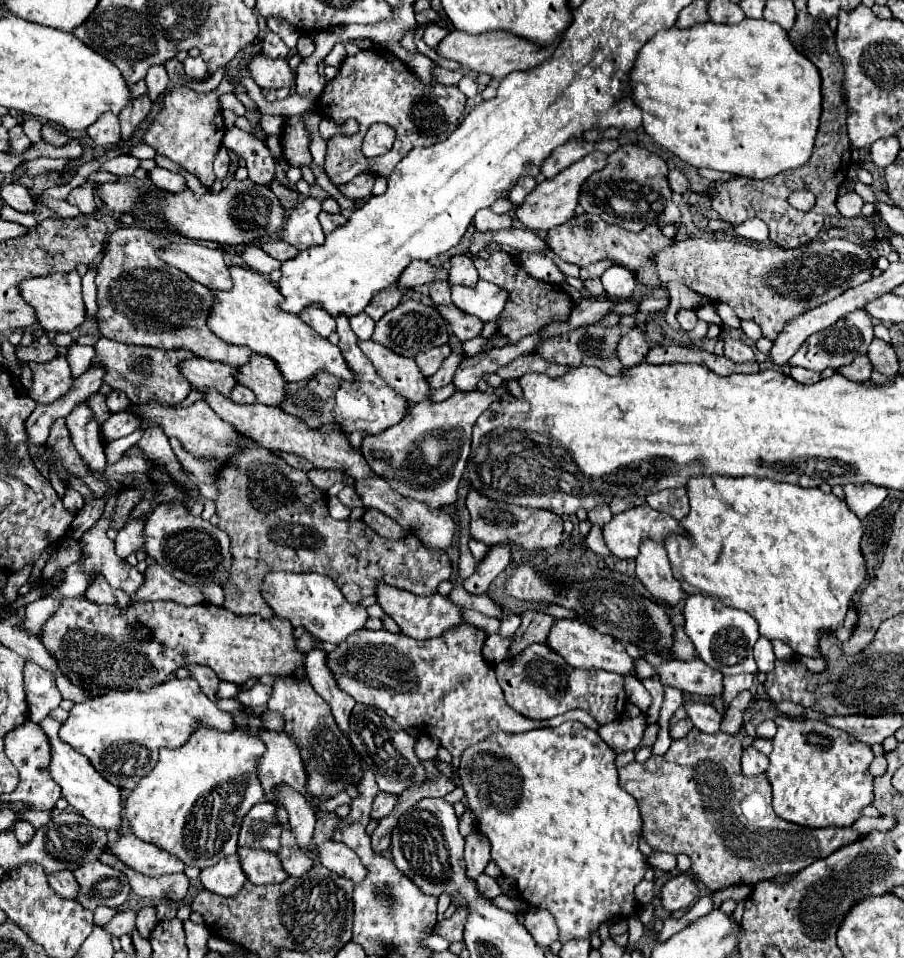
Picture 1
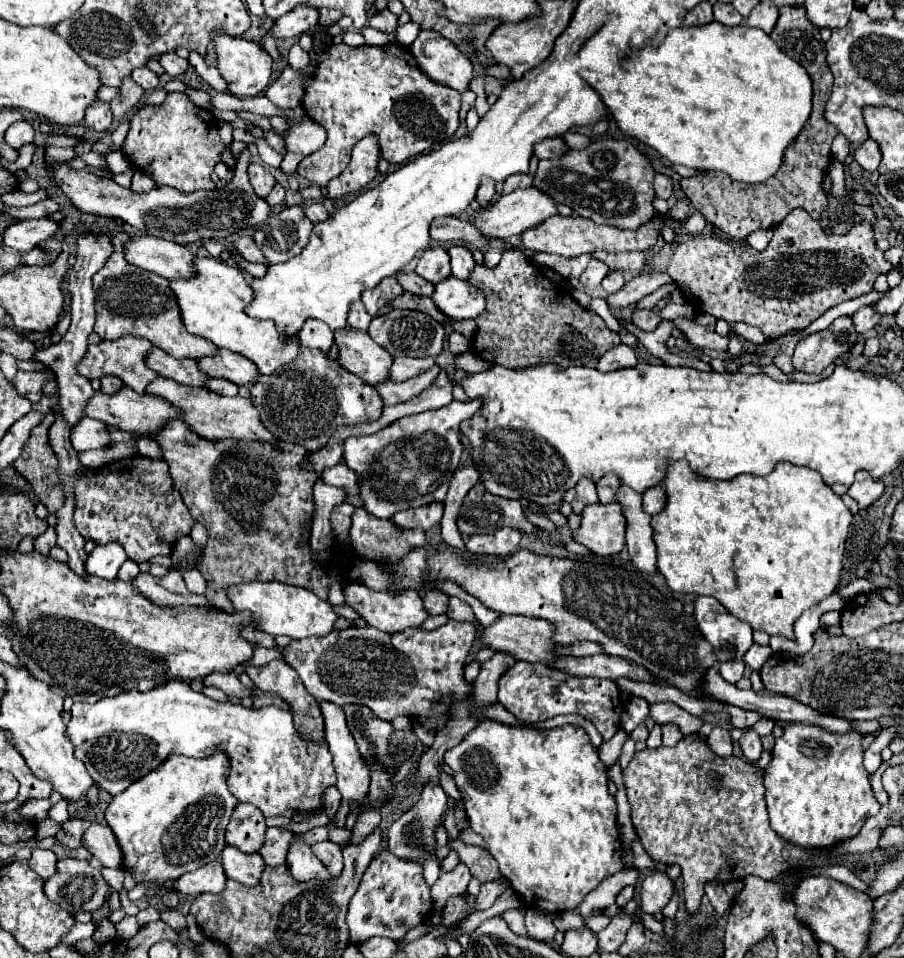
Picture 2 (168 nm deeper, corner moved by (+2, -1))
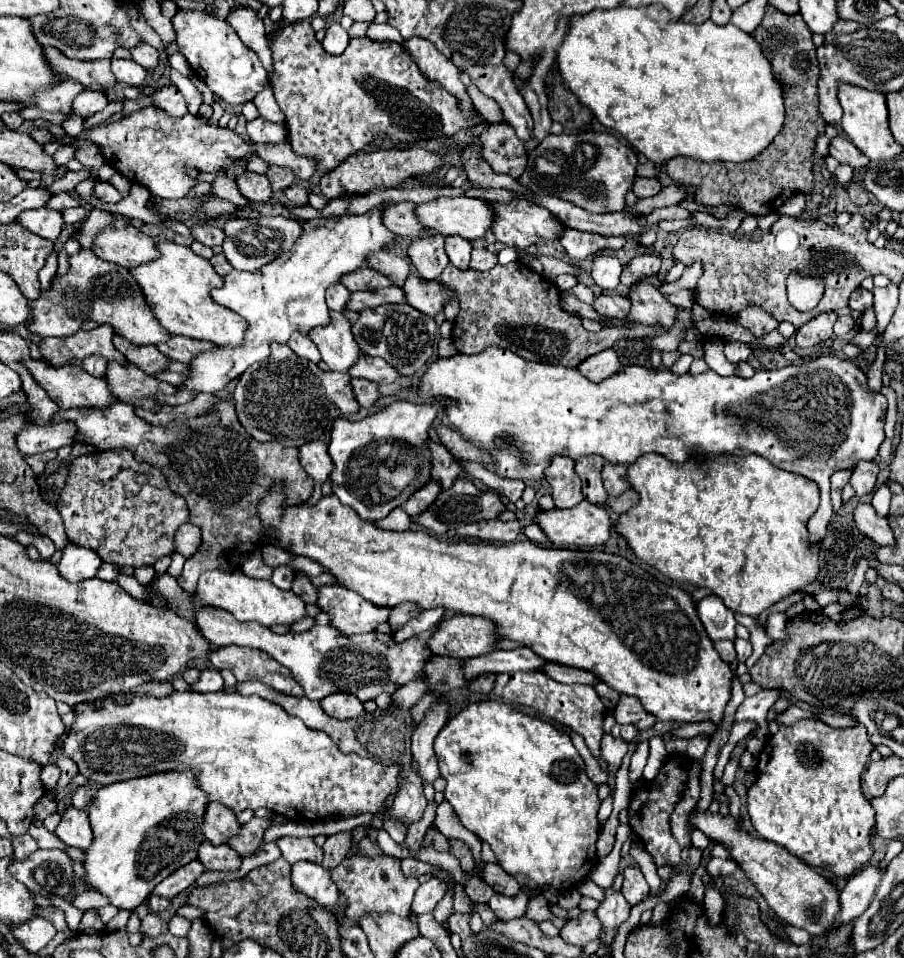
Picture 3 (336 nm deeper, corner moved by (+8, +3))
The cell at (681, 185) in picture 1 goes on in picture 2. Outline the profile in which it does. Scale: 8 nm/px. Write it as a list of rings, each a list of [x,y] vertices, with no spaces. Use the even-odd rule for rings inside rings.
[[[657,174],[653,186],[655,186],[657,198],[665,198],[667,200],[673,194],[673,180],[669,176],[665,176],[665,174]]]

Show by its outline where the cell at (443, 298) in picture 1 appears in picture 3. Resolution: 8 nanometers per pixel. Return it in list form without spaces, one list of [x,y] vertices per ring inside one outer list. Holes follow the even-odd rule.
[[[379,250],[379,252],[373,252],[367,256],[367,266],[385,274],[387,278],[393,280],[395,286],[403,286],[403,280],[407,278],[409,274],[409,262],[401,256],[395,256],[387,250]]]

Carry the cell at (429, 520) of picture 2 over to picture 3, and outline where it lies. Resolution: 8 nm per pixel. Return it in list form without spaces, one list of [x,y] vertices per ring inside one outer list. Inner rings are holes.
[[[429,480],[421,490],[417,490],[405,504],[403,504],[403,510],[409,514],[409,516],[415,516],[415,514],[421,514],[431,502],[433,498],[441,492],[441,484],[435,482],[435,480]]]

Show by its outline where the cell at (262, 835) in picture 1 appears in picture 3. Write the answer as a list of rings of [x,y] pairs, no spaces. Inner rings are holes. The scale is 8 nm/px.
[[[209,802],[205,806],[205,816],[203,816],[203,836],[219,846],[225,844],[227,838],[235,836],[239,832],[239,822],[235,820],[235,814],[231,814],[225,806],[219,806],[215,802]]]

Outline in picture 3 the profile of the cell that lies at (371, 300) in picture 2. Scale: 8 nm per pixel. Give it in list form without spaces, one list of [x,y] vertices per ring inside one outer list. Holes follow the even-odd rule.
[[[361,268],[361,270],[353,270],[351,274],[345,274],[341,284],[349,290],[375,290],[375,288],[387,288],[391,286],[391,280],[371,268]]]

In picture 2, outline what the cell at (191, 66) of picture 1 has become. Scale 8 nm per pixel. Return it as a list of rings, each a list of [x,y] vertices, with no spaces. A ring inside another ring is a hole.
[[[175,52],[163,54],[163,56],[159,58],[159,62],[161,62],[161,66],[165,68],[165,72],[171,74],[171,76],[181,76],[181,74],[185,74],[187,68],[189,68],[189,62],[183,60],[183,58],[179,58]]]

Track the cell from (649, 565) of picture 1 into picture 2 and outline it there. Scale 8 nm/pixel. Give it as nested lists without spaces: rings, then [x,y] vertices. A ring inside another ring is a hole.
[[[621,486],[617,492],[617,502],[625,510],[627,518],[627,550],[631,556],[631,562],[637,570],[645,574],[657,572],[657,548],[653,542],[653,530],[651,530],[651,514],[643,512],[641,508],[641,494]]]

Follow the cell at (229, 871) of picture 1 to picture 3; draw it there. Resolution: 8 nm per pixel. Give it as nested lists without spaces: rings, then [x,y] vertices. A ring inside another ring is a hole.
[[[193,860],[187,866],[181,866],[173,874],[169,874],[163,882],[159,882],[155,886],[153,894],[161,896],[161,898],[175,898],[179,892],[183,892],[185,888],[189,888],[201,876],[203,870],[205,870],[203,864],[199,864],[199,860]]]

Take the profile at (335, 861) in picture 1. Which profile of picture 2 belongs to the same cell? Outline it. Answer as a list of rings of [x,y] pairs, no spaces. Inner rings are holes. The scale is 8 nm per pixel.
[[[325,840],[325,842],[313,844],[311,850],[325,864],[325,868],[327,868],[327,872],[331,876],[339,876],[341,874],[341,870],[343,870],[343,856],[341,856],[341,846],[339,844],[335,844],[331,840]]]

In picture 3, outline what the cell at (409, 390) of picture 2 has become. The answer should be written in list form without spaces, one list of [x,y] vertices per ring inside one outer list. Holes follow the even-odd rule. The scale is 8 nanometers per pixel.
[[[351,378],[351,388],[353,388],[353,396],[361,408],[371,408],[373,402],[379,398],[379,392],[377,392],[379,386],[375,386],[373,382],[363,382],[359,378]]]

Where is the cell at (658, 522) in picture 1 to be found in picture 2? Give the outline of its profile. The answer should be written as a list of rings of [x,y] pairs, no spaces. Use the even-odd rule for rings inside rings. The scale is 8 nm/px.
[[[593,504],[583,510],[581,528],[573,534],[575,542],[587,546],[593,554],[611,556],[625,548],[627,520],[621,504]]]

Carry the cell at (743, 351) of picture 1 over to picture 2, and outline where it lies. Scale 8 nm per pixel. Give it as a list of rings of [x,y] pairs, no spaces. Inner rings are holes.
[[[677,318],[675,324],[677,324],[677,328],[683,330],[685,338],[691,344],[695,344],[695,346],[699,346],[703,350],[715,350],[715,352],[721,352],[721,354],[725,354],[729,350],[729,336],[709,332],[709,330],[701,328],[701,326],[693,324],[691,320],[685,320],[685,318]]]

